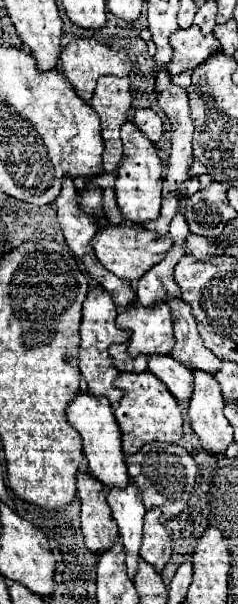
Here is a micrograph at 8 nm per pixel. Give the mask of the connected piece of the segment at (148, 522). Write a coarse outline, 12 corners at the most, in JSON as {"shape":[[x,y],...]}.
{"shape":[[160,509],[146,511],[142,559],[158,573],[172,555]]}

